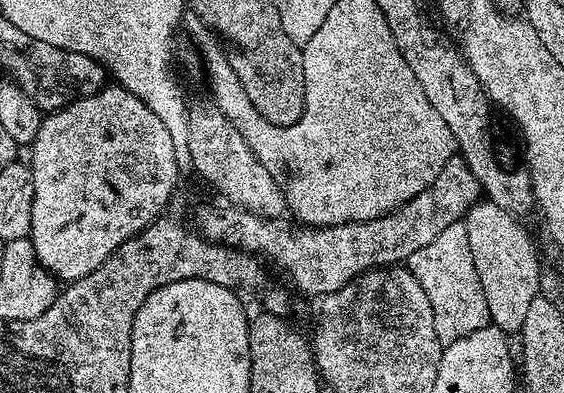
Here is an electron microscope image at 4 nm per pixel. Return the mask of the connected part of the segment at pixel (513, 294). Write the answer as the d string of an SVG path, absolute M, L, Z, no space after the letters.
M487 199L477 202L463 220L474 266L485 291L489 322L509 335L519 334L522 323L526 323L526 310L541 292L540 261L536 258L536 247L528 238L527 231L516 225L516 221L513 214L504 213Z

